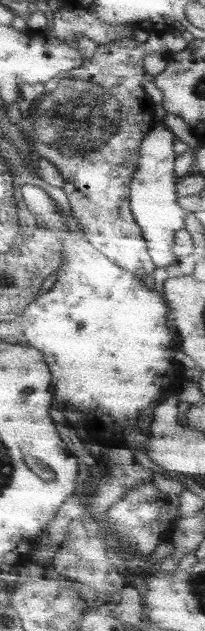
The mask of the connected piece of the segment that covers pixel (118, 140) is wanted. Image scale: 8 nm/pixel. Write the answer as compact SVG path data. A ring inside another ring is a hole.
M168 31L158 36L149 36L146 42L138 42L132 37L108 45L98 45L95 54L85 57L83 65L70 73L44 84L24 83L20 87L22 94L17 100L22 115L19 128L28 141L34 141L34 149L40 157L55 163L65 177L63 191L70 201L73 216L81 223L85 239L108 256L108 259L140 279L144 273L154 273L157 267L131 208L131 183L139 169L141 147L147 133L157 122L154 116L155 103L144 91L144 75L147 74L144 56L147 53L169 56L186 49L189 44L184 37Z

